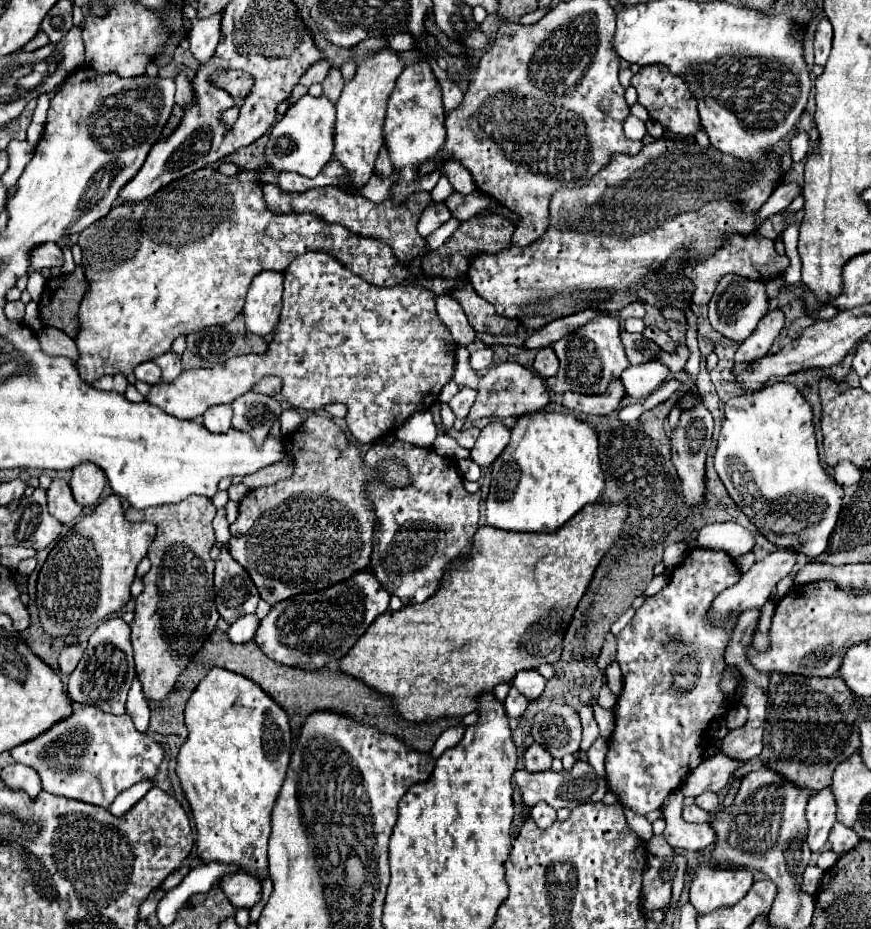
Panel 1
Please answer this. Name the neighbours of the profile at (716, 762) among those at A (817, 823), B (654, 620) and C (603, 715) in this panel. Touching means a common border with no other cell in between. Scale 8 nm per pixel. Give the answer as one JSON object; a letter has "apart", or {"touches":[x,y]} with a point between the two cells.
{"A":"apart","B":{"touches":[692,769]},"C":"apart"}

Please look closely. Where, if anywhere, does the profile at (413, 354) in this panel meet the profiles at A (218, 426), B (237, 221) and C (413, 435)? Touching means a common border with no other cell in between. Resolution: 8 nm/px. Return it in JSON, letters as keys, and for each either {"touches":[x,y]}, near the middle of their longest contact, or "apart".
{"A":{"touches":[213,406]},"B":{"touches":[343,265]},"C":{"touches":[410,417]}}

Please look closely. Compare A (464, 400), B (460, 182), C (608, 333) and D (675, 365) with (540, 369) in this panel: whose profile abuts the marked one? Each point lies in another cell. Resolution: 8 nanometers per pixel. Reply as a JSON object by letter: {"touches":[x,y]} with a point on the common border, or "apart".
{"A":"apart","B":"apart","C":{"touches":[558,360]},"D":"apart"}

